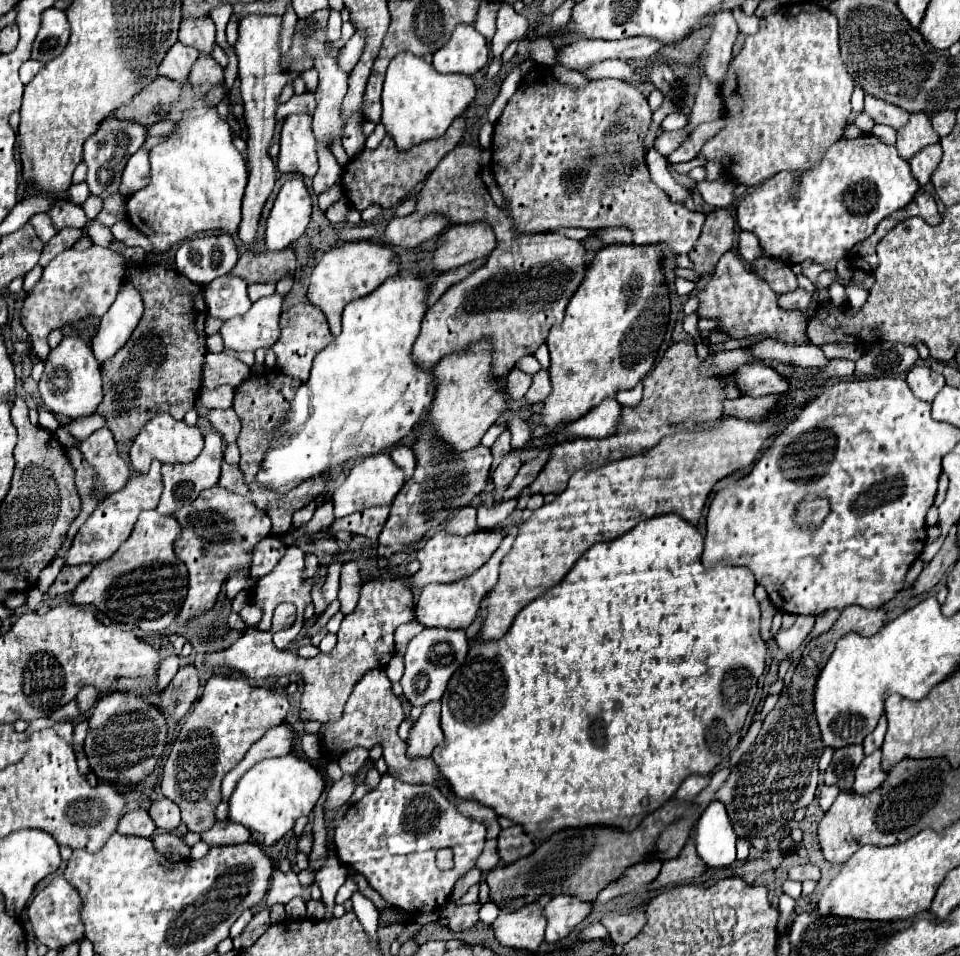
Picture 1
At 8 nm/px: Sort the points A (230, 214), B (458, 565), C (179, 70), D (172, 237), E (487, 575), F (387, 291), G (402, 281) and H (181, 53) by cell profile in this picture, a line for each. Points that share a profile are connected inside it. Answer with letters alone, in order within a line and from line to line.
A D
B
C H
E
F G

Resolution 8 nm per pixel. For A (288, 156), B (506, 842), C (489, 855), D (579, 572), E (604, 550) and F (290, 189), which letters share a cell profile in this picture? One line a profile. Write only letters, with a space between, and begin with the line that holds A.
A
B
C
D E
F

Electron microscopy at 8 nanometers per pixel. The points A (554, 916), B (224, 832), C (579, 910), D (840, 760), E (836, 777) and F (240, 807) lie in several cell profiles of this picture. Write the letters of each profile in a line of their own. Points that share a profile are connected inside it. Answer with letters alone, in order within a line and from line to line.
A C
B
D E
F

